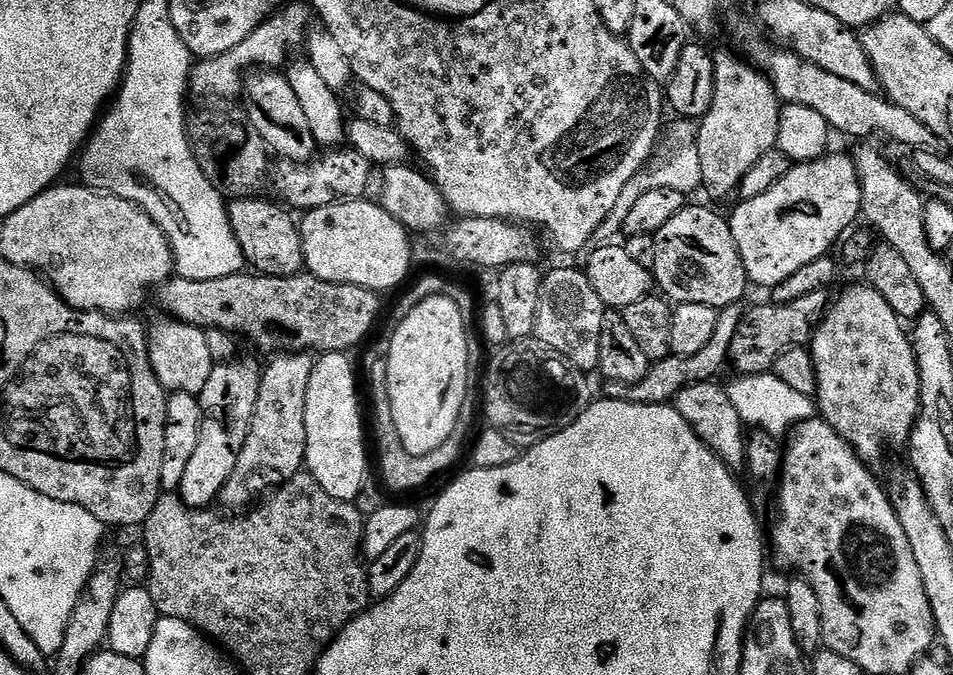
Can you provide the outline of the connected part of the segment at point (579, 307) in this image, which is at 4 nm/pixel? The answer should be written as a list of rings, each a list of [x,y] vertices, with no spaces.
[[[556,268],[552,273],[544,276],[544,288],[540,291],[540,305],[538,306],[538,318],[536,319],[535,339],[546,342],[546,346],[554,346],[558,354],[562,354],[572,365],[585,374],[592,374],[600,367],[598,358],[598,346],[602,342],[602,318],[606,309],[602,298],[590,286],[590,278],[587,271],[576,268]]]

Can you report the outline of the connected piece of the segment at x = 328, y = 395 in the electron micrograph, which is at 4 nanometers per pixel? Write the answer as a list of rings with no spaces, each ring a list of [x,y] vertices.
[[[326,352],[323,353],[313,363],[312,373],[310,374],[310,386],[306,390],[306,454],[304,462],[306,471],[315,478],[318,486],[322,486],[322,490],[326,490],[326,494],[330,494],[330,498],[338,498],[339,500],[359,501],[360,491],[364,488],[364,483],[368,480],[368,452],[370,456],[370,448],[364,445],[364,428],[366,432],[366,420],[360,417],[360,396],[356,393],[356,372],[352,369],[352,364],[348,361],[349,357],[342,352]]]

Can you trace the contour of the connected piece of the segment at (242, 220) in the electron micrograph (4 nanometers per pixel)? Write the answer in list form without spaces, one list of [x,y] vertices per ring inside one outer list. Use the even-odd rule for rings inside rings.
[[[236,198],[228,204],[228,217],[230,226],[234,230],[234,236],[238,238],[238,244],[242,246],[242,254],[249,265],[252,264],[261,276],[298,276],[305,271],[304,247],[300,237],[300,225],[294,219],[293,213],[287,207],[279,203],[271,204],[268,200],[256,200],[260,198]]]

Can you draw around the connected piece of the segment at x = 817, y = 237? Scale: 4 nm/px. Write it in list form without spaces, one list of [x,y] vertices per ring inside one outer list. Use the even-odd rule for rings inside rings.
[[[835,150],[805,164],[793,163],[789,172],[776,185],[771,186],[770,190],[753,200],[741,199],[728,221],[734,242],[742,254],[742,266],[746,266],[749,281],[755,287],[757,284],[764,290],[770,290],[778,286],[778,282],[786,282],[786,278],[790,278],[790,274],[795,274],[797,270],[802,270],[802,266],[810,266],[810,262],[829,255],[833,251],[831,248],[836,243],[841,243],[842,237],[849,231],[847,228],[856,219],[861,219],[861,202],[862,186],[855,159]]]

